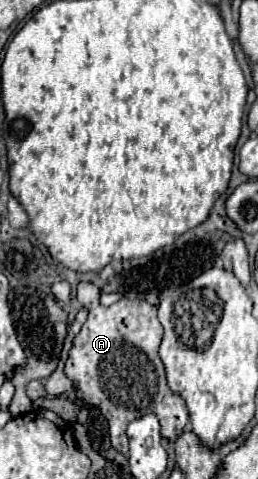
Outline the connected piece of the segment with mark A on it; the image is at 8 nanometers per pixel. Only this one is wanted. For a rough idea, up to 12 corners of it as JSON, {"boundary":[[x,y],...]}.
{"boundary":[[142,294],[89,313],[65,363],[127,455],[129,421],[175,443],[189,415],[165,383],[163,327]]}

